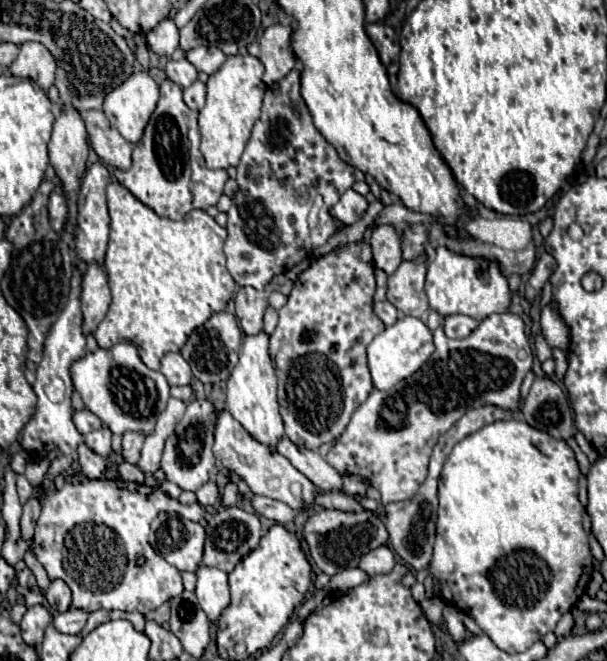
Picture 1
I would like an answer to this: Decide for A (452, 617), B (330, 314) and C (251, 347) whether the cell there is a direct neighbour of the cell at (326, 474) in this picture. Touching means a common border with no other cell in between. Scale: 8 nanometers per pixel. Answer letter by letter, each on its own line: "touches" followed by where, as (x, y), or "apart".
A: apart
B: touches (299, 445)
C: touches (279, 440)

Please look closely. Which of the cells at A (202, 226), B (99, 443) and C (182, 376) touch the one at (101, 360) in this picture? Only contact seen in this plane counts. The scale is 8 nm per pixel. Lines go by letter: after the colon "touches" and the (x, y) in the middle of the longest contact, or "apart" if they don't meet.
A: touches (136, 350)
B: touches (108, 427)
C: touches (165, 378)

